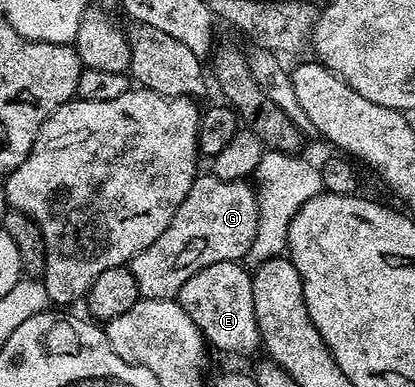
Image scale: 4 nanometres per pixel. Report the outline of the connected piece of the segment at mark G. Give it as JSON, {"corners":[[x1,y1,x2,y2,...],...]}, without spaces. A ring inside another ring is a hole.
{"corners":[[196,175,185,202,181,202,177,214,173,214,173,222,165,234,130,262,142,299,174,300,197,270,205,270,205,266,213,266,213,262,239,262,250,253,259,225,259,197,256,189,249,185,247,180]]}

